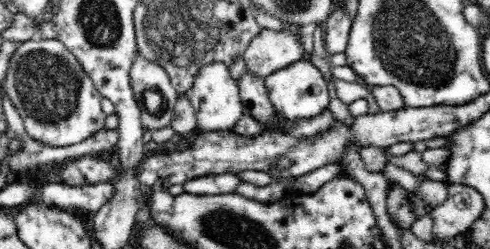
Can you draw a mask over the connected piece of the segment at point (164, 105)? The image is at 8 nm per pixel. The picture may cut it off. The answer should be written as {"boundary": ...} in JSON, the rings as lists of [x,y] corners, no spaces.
{"boundary":[[[135,54],[130,70],[130,82],[140,107],[144,128],[158,130],[171,124],[178,92],[172,86],[170,76],[158,64]]]}

